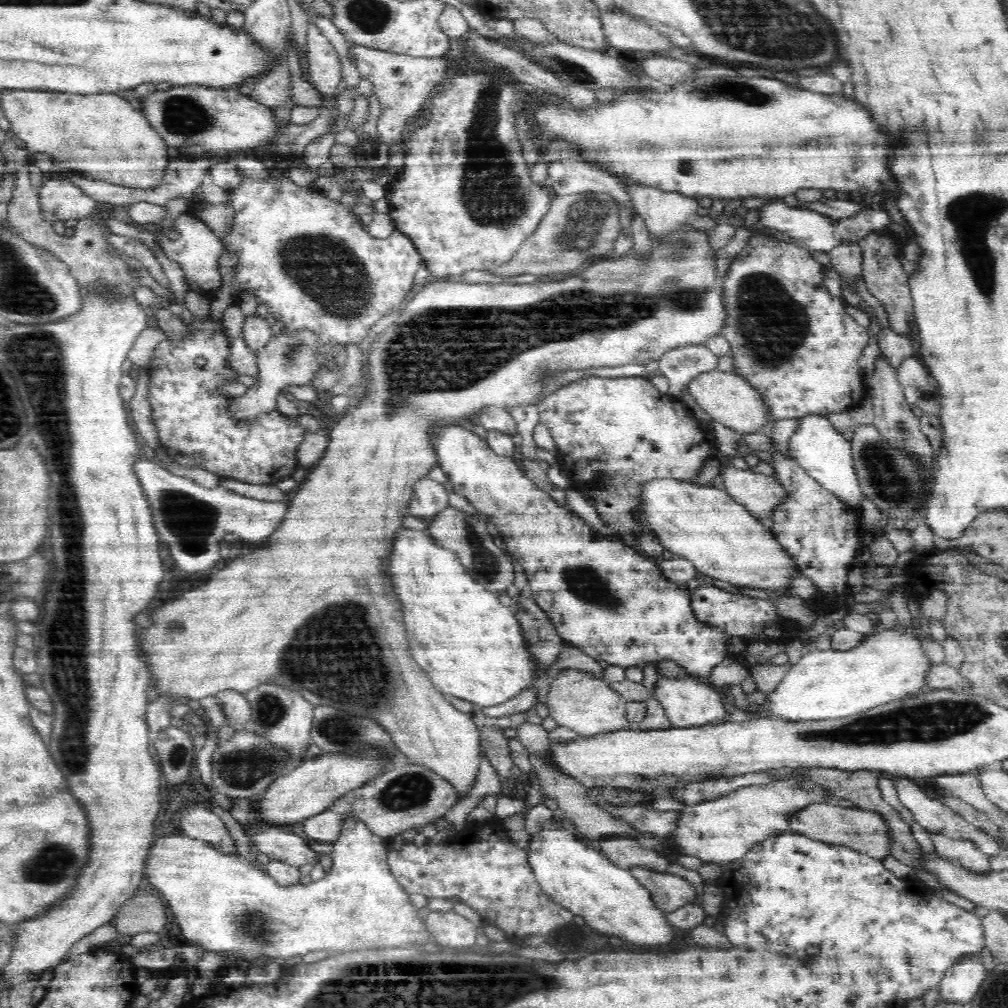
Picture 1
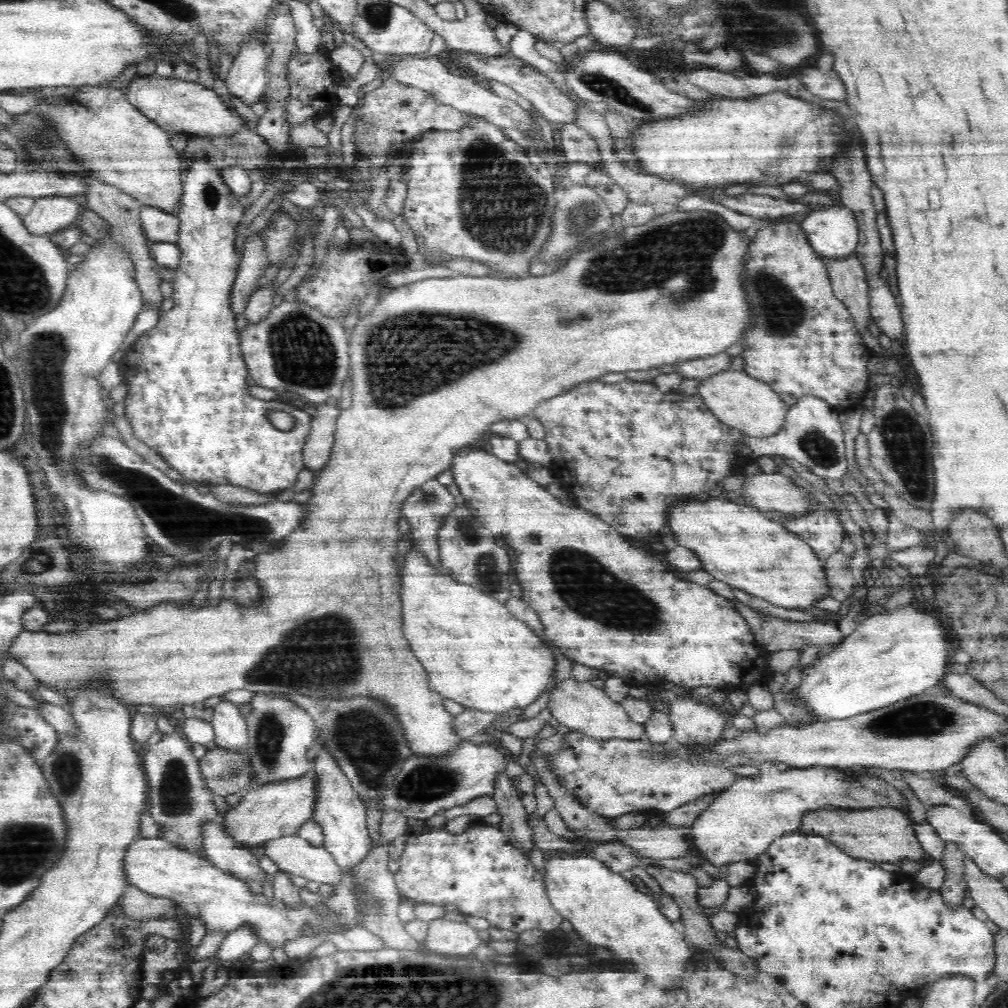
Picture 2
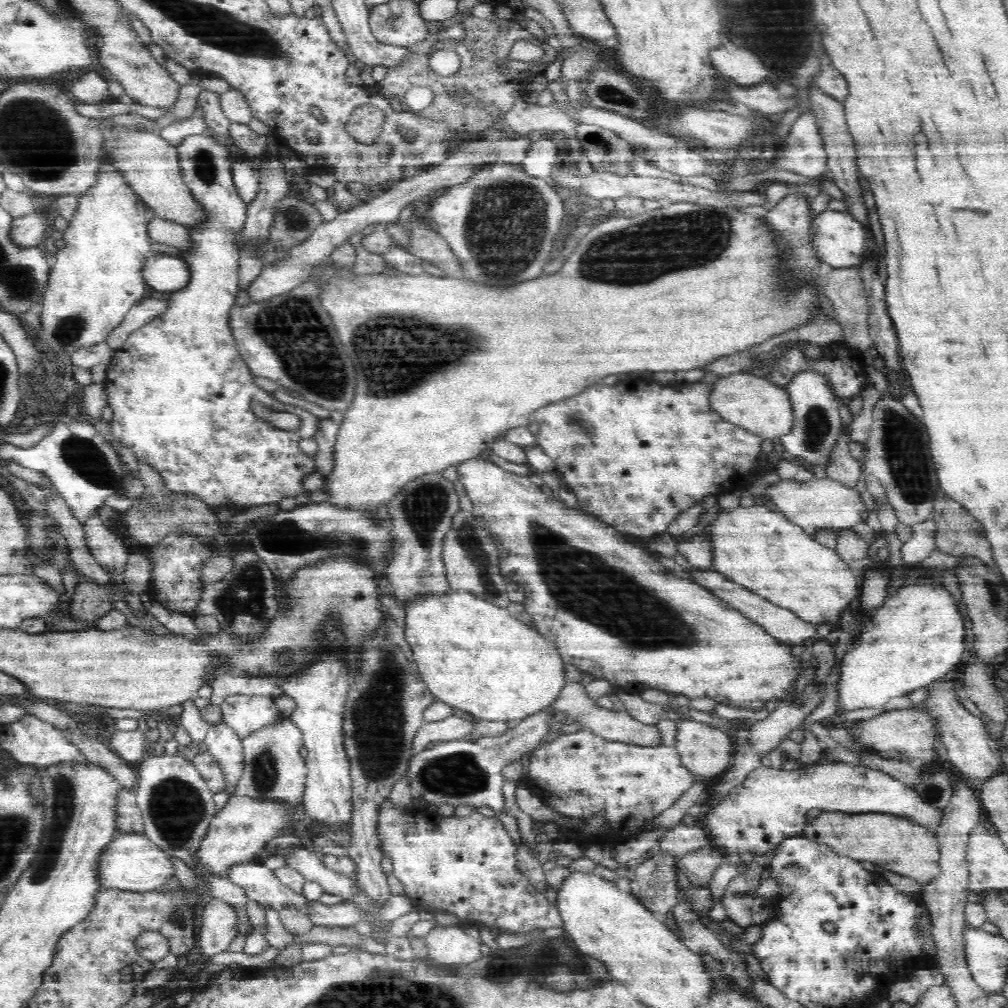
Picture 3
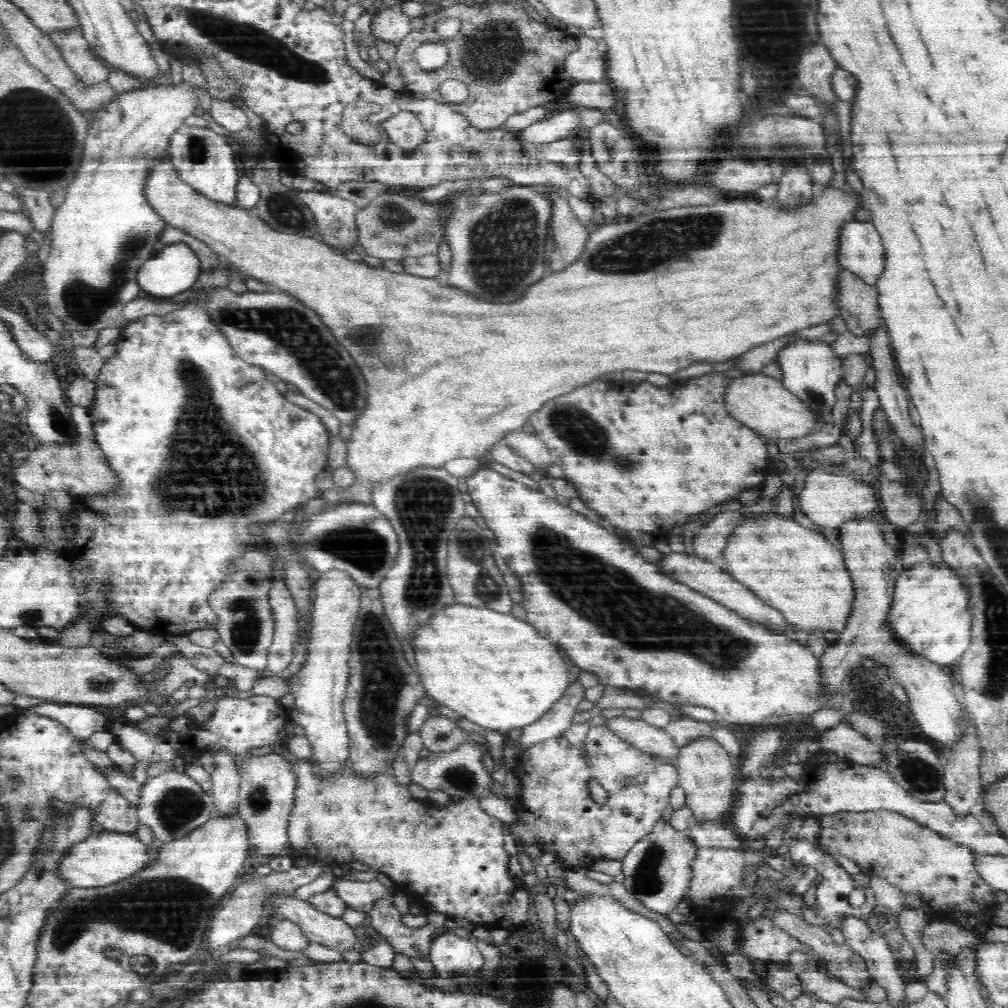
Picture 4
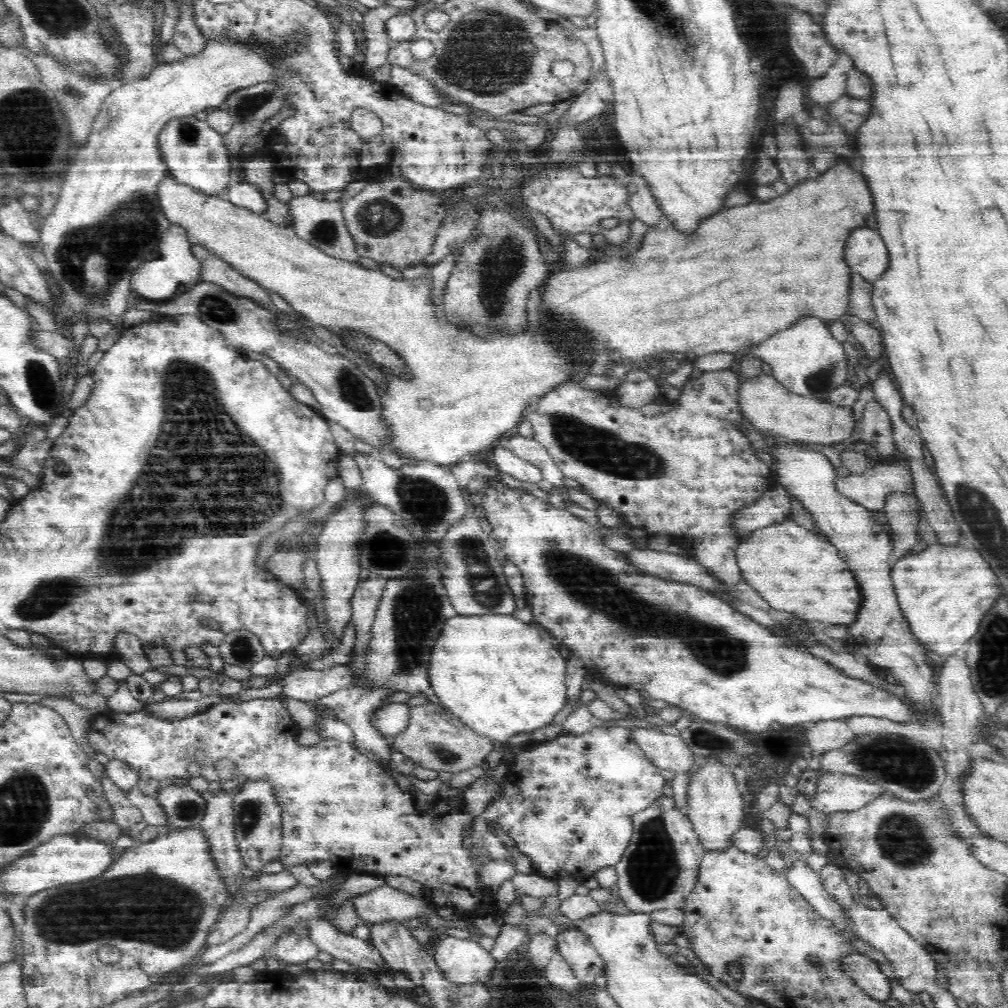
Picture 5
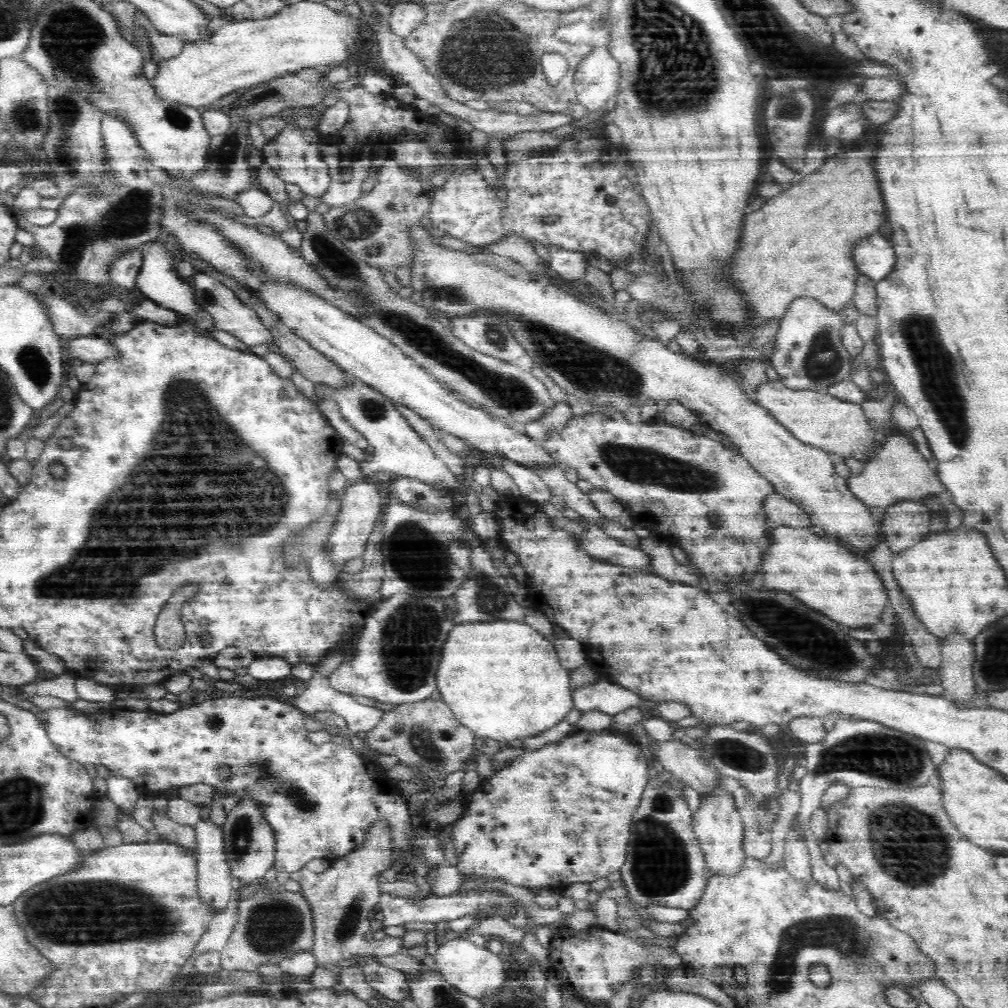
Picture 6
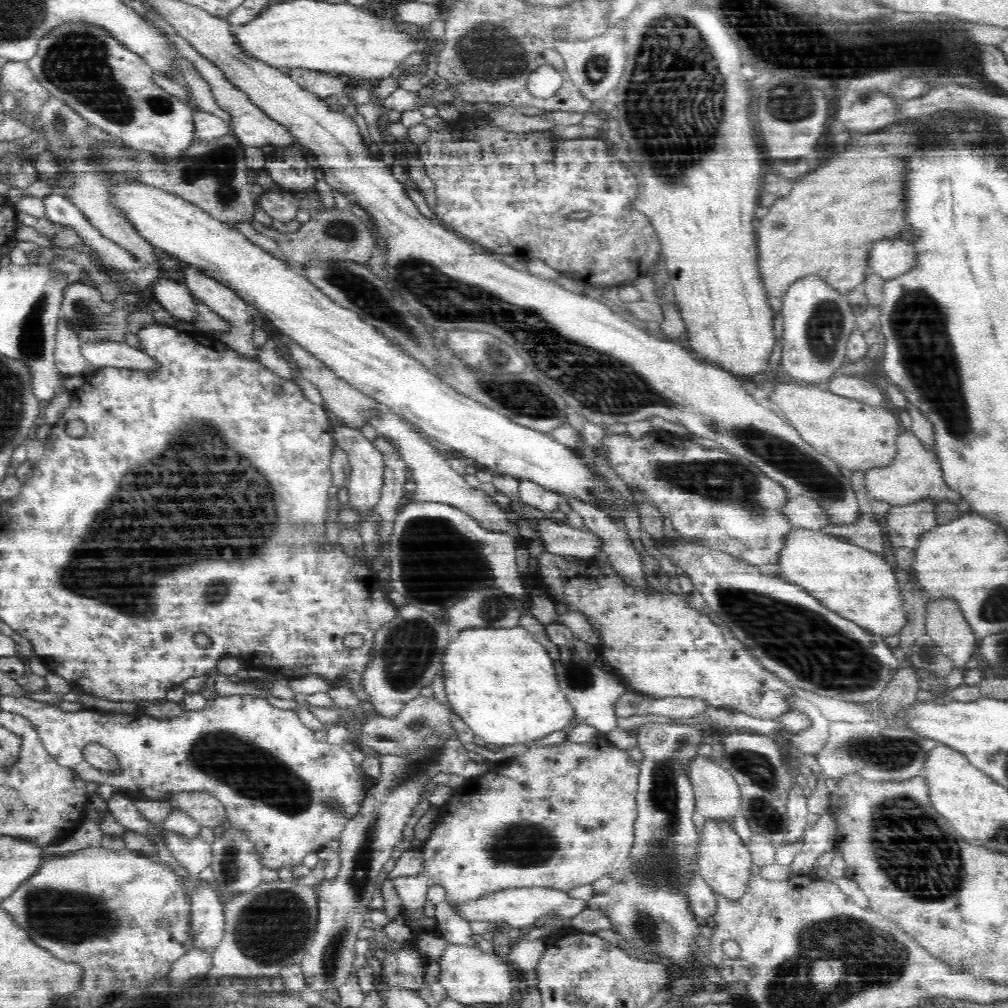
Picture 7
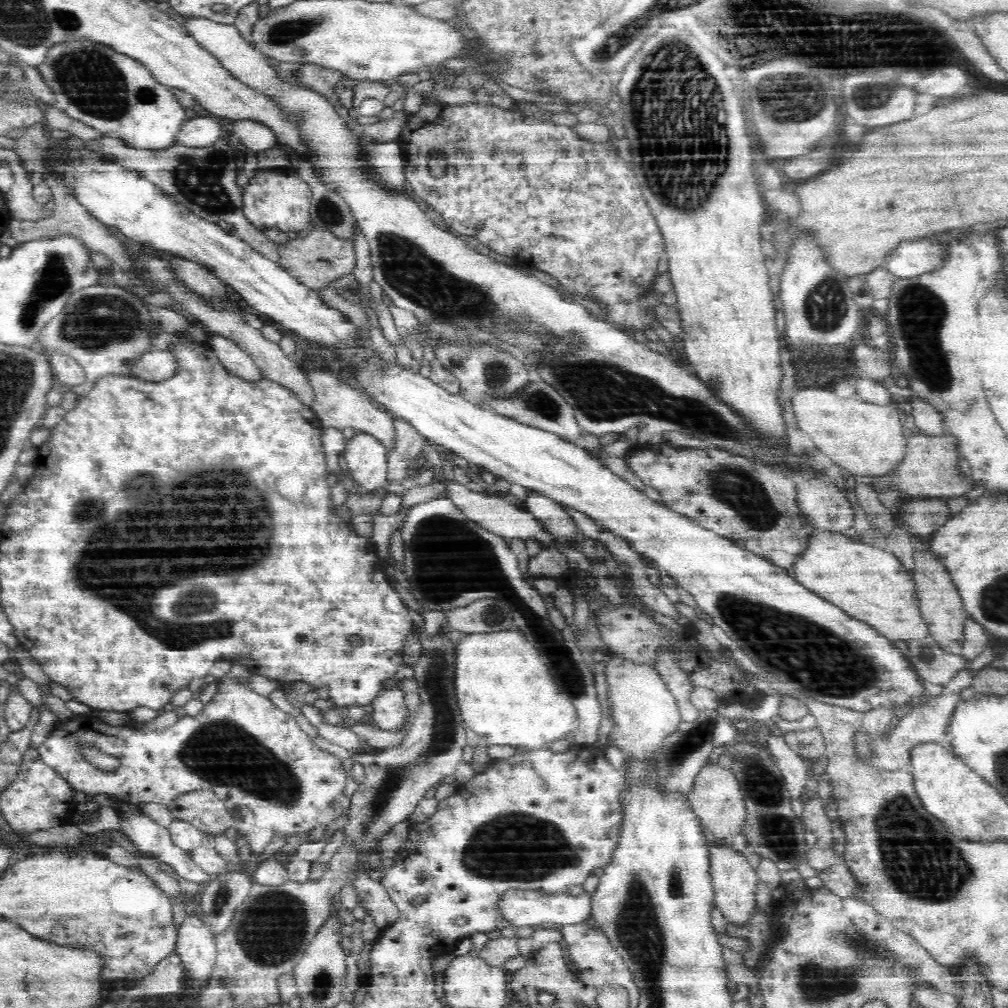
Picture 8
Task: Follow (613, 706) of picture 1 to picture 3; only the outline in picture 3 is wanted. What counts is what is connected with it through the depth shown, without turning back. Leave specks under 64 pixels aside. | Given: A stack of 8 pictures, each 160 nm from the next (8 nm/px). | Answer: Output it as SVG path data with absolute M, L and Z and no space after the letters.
M568 680L560 693L559 700L553 706L556 706L560 713L567 714L568 718L583 725L583 728L590 728L596 735L604 739L619 741L640 748L660 748L660 746L663 746L662 733L660 733L658 726L643 724L630 716L627 711L613 712L612 710L600 708L586 696L586 691L584 691L584 687L580 682Z

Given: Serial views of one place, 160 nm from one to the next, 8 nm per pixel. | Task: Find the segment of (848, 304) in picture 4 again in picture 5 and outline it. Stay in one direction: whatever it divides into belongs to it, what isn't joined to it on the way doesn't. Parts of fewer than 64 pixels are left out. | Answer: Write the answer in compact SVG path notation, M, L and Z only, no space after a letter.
M852 272L851 294L848 315L854 315L879 328L873 309L872 294L873 283L867 281L861 274Z

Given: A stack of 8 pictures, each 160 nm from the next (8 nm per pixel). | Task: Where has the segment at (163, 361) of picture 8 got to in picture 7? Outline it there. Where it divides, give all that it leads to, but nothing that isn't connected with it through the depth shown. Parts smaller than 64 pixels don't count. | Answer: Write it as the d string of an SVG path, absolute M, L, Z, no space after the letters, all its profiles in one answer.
M84 343L81 351L91 365L132 370L142 374L156 374L162 370L162 365L156 361L155 356L126 343Z

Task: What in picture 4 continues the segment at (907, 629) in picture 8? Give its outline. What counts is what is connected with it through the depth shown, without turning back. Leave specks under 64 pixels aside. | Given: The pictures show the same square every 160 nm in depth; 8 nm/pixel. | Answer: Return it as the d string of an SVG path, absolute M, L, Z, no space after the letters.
M780 515L770 516L761 521L746 521L728 538L721 558L725 563L724 569L733 578L752 590L760 600L767 604L772 602L772 608L780 611L785 622L794 624L796 629L807 632L832 630L840 633L848 622L855 601L855 588L851 576L848 576L844 568L842 551L830 544L818 530L808 529L796 523L793 518Z

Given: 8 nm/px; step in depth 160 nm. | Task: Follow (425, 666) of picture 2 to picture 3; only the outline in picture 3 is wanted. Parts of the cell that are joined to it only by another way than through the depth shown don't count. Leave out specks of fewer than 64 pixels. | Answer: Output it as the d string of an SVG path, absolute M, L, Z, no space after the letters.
M448 591L446 595L436 596L436 600L432 598L426 602L420 602L416 606L405 612L405 637L413 652L413 657L425 685L430 688L430 692L435 696L437 701L444 705L451 706L452 709L464 711L474 718L490 722L504 722L511 720L522 721L534 716L553 706L558 700L560 693L566 686L567 680L564 675L564 664L556 645L552 640L548 640L547 636L542 636L538 629L528 624L518 622L516 618L512 618L506 608L500 608L488 601L477 599L474 595L466 591L454 592Z

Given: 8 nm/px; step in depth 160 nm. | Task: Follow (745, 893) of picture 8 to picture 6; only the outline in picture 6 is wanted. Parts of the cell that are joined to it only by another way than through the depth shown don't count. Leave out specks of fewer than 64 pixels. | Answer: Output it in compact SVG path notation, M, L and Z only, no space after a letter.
M729 791L728 794L702 798L700 808L694 813L693 829L708 873L720 879L736 878L743 871L748 858L743 848L744 825L739 811L735 809L732 794Z

